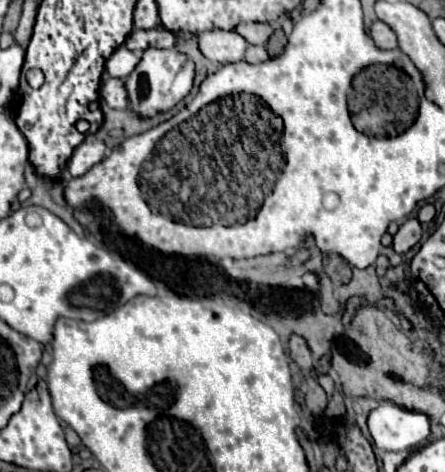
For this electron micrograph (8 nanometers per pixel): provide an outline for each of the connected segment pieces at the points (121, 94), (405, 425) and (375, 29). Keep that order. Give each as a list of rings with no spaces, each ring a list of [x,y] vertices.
[[[103,76],[103,84],[101,84],[101,100],[103,100],[105,104],[109,104],[111,108],[115,108],[115,110],[129,108],[129,94],[127,94],[127,90],[125,90],[123,80]]]
[[[385,402],[371,410],[369,432],[379,450],[407,450],[423,444],[429,434],[429,416]]]
[[[381,20],[371,26],[371,38],[379,48],[397,48],[397,34],[393,34],[393,30]]]

